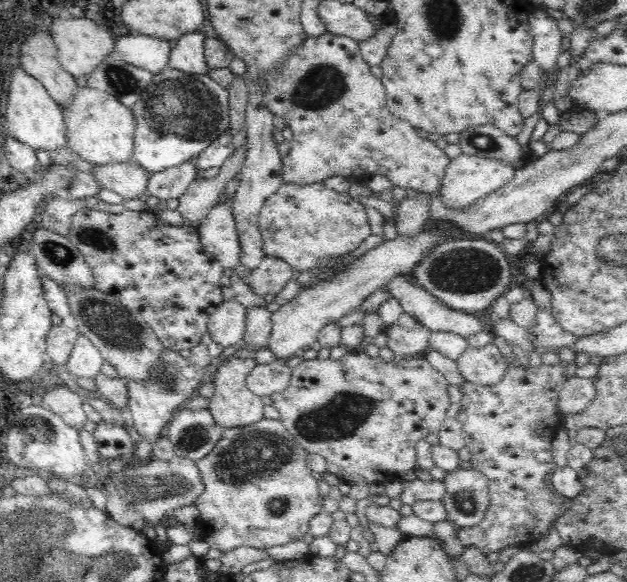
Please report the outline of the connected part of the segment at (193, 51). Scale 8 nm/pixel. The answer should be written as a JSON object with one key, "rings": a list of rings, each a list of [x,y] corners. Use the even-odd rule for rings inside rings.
{"rings":[[[203,30],[182,35],[178,41],[174,41],[168,67],[186,73],[206,74],[209,67],[204,54],[204,41],[206,33]]]}

